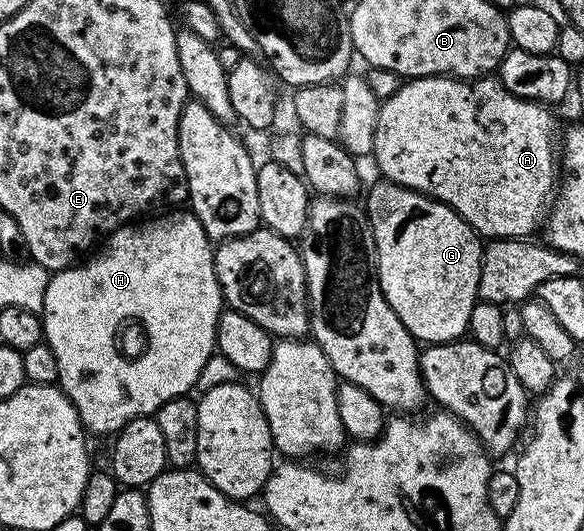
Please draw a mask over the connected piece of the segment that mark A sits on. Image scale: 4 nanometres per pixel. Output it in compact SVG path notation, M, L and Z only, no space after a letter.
M436 76L433 78L413 78L404 81L393 96L382 99L379 115L377 116L377 130L373 136L373 159L379 165L379 170L384 179L395 182L410 190L418 190L421 194L430 194L439 202L444 202L449 208L456 210L475 233L484 239L493 238L527 238L535 229L540 229L545 215L549 210L549 203L557 190L557 130L555 134L555 118L542 102L530 102L513 96L503 87L498 77L484 76L474 80L452 78L450 76Z

